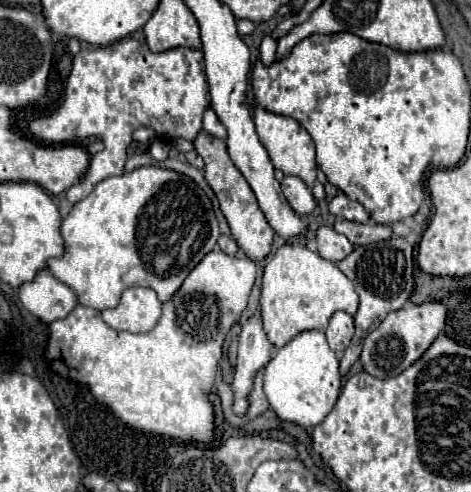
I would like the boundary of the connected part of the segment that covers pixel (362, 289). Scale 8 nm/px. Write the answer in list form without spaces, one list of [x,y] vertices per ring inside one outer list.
[[[392,238],[390,242],[374,242],[366,246],[356,246],[352,254],[348,254],[342,262],[338,262],[338,268],[342,274],[350,280],[354,280],[356,294],[360,298],[360,308],[354,314],[356,322],[356,334],[349,346],[344,350],[344,356],[340,360],[340,372],[346,374],[350,366],[359,360],[362,352],[364,338],[378,328],[378,324],[384,320],[384,316],[390,310],[402,308],[412,292],[414,292],[414,248],[404,238]]]

